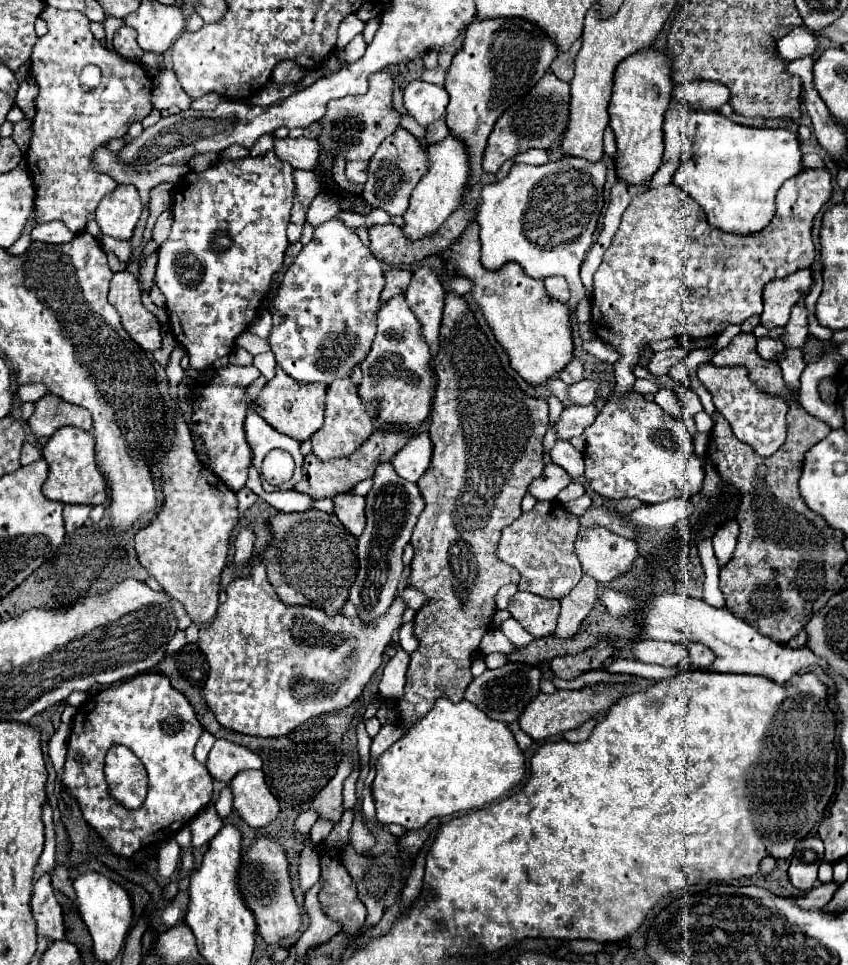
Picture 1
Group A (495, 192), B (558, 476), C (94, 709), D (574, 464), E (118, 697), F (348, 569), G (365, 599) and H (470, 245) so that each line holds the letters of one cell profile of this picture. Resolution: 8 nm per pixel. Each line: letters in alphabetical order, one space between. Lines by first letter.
A
B
C E
D
F
G
H

